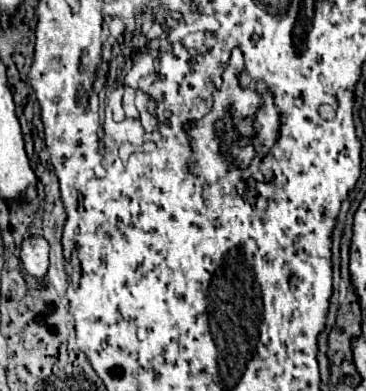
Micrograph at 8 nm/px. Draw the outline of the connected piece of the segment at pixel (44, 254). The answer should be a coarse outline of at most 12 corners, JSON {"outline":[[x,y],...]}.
{"outline":[[29,237],[21,245],[25,271],[43,277],[49,267],[49,243]]}

